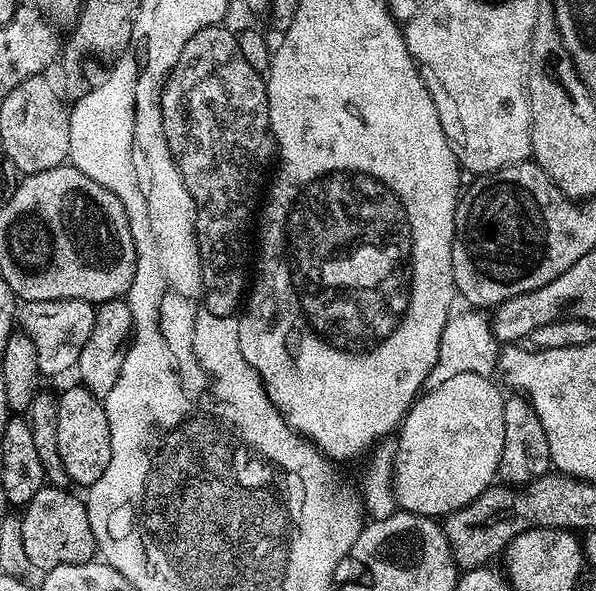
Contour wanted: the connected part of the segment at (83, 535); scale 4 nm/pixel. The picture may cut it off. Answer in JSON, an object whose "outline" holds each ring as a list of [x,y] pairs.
{"outline":[[[45,485],[23,508],[19,516],[22,545],[31,566],[40,573],[53,571],[58,565],[91,563],[97,554],[96,538],[90,529],[90,517],[85,500],[71,495],[71,490]]]}

